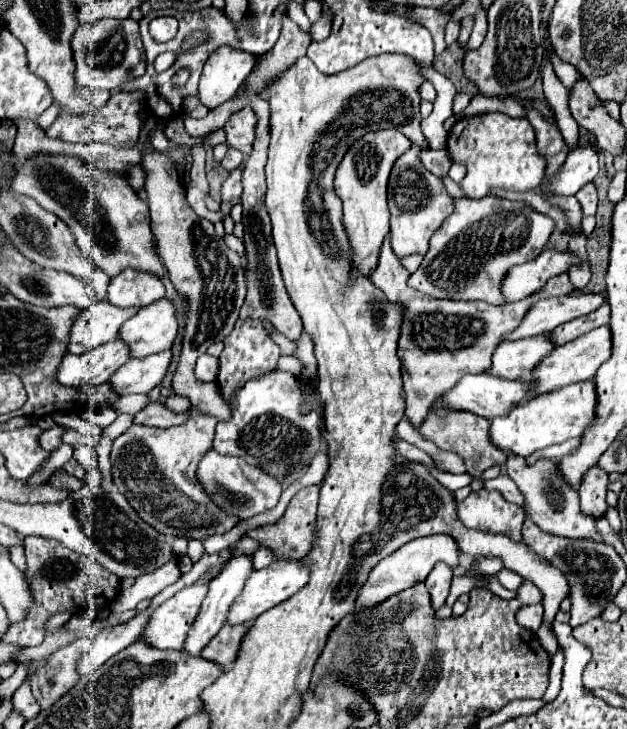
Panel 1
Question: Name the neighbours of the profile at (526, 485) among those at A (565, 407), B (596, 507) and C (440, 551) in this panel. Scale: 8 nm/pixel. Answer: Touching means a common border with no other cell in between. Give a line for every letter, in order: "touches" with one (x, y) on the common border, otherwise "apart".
A: touches (515, 455)
B: touches (580, 507)
C: apart

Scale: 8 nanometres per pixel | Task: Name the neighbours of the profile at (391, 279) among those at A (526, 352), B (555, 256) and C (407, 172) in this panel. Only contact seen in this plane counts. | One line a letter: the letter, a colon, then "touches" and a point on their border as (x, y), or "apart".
A: touches (491, 355)
B: touches (538, 291)
C: touches (392, 249)

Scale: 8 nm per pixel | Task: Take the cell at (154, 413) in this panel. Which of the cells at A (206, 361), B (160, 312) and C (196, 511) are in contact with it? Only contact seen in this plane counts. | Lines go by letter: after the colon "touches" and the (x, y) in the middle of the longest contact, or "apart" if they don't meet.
A: apart
B: apart
C: touches (163, 428)

